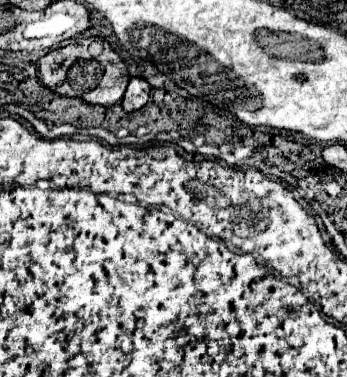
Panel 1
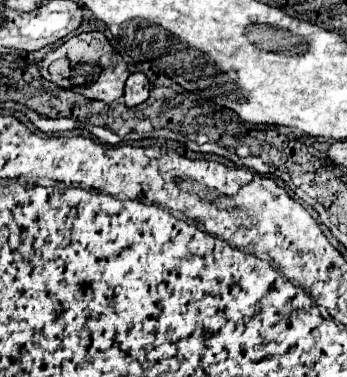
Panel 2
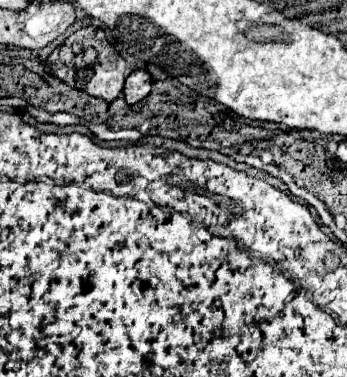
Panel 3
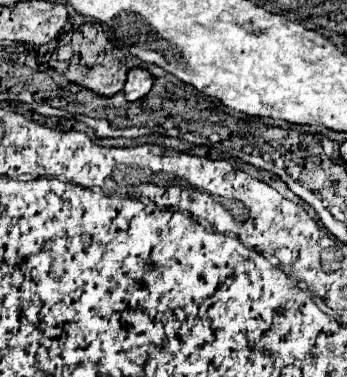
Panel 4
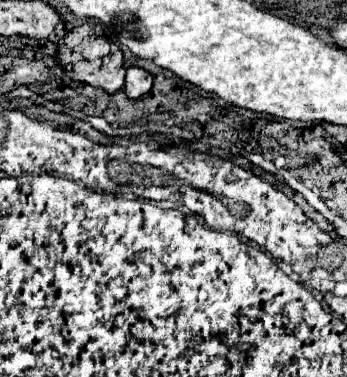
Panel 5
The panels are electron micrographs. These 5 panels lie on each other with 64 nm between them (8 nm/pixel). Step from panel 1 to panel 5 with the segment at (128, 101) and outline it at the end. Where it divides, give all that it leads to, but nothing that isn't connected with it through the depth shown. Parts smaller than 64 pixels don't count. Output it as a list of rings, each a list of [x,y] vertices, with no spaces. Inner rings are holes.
[[[128,68],[126,72],[126,84],[124,84],[124,92],[128,98],[140,98],[144,96],[150,88],[152,88],[152,74],[148,74],[142,68]]]

